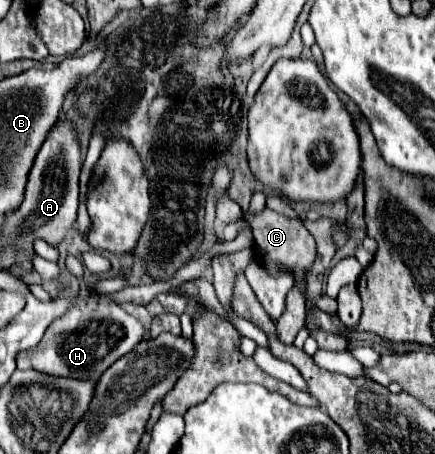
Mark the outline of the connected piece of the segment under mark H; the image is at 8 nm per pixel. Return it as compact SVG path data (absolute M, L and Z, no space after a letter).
M82 285L78 303L60 319L56 319L44 333L42 341L18 355L18 369L34 369L52 377L72 377L80 381L98 381L98 377L122 355L132 351L144 339L144 327L138 319L128 315L116 303L104 303L90 297L88 287Z

